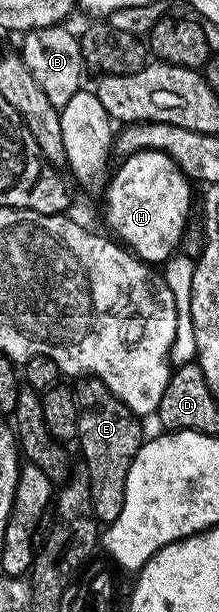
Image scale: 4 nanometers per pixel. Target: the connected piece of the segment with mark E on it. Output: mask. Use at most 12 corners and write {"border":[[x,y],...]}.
{"border":[[99,378],[76,386],[89,513],[116,522],[139,419]]}

